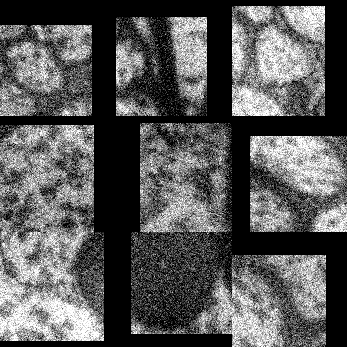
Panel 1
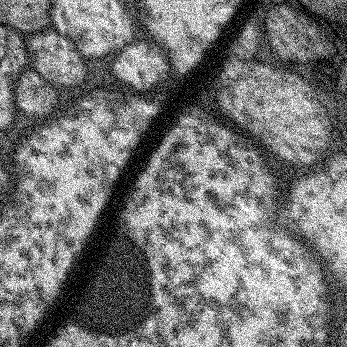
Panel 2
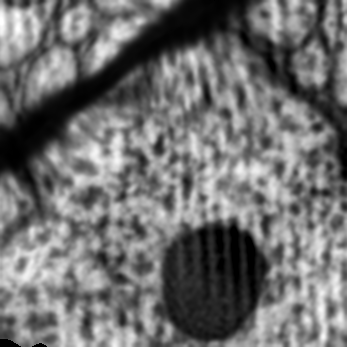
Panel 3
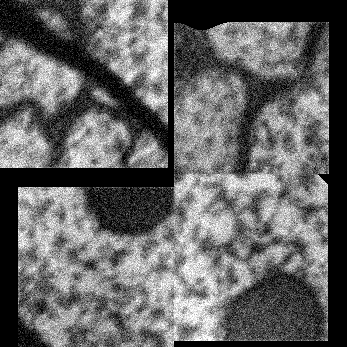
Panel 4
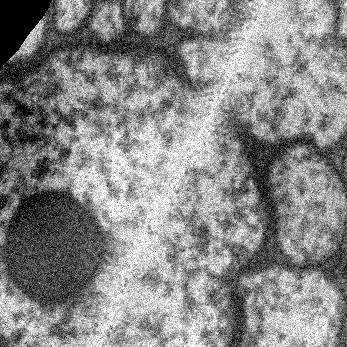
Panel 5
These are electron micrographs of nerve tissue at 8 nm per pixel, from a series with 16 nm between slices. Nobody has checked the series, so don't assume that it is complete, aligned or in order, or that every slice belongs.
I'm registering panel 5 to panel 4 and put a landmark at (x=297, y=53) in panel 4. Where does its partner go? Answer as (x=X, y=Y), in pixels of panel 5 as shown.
(x=248, y=299)

